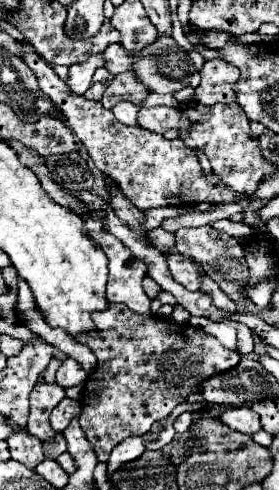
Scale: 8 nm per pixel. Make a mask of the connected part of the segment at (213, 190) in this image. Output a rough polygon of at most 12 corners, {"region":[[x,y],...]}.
{"region":[[29,43],[23,61],[97,169],[135,207],[263,203],[203,175],[195,151],[71,93]]}

